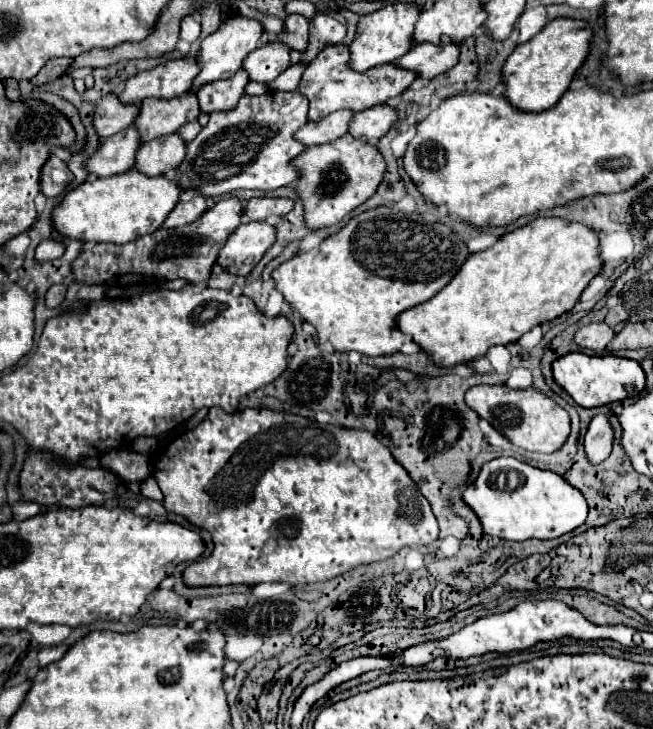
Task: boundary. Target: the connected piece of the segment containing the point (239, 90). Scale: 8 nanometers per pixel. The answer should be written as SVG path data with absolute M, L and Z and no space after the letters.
M239 70L229 80L219 80L219 82L215 80L215 82L209 82L209 84L201 86L201 90L197 90L199 110L205 112L205 114L233 110L237 106L239 98L243 96L247 80L249 80L247 72Z

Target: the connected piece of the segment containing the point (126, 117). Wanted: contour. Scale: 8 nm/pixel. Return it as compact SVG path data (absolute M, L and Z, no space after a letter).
M107 94L93 112L93 126L97 136L109 138L131 126L133 116L137 116L137 108L137 104L121 104L115 94Z

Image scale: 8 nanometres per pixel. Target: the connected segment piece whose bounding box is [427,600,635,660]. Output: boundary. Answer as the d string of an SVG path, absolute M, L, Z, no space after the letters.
M547 600L547 602L523 602L515 606L509 612L503 614L493 614L479 618L477 622L465 626L457 634L451 634L443 640L429 642L427 652L429 660L437 656L445 656L451 660L467 660L471 656L483 656L488 652L505 654L513 651L521 651L535 646L537 642L547 642L547 640L559 640L559 638L573 638L573 640L615 640L625 647L635 647L633 634L635 629L619 624L619 626L597 626L585 620L577 610L569 608L563 602L557 600Z

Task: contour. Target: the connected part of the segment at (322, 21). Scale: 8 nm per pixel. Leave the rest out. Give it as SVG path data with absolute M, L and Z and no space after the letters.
M325 12L317 14L309 24L309 46L301 54L301 62L309 64L321 52L321 48L329 44L341 44L343 38L345 38L345 26L337 22L337 18Z

